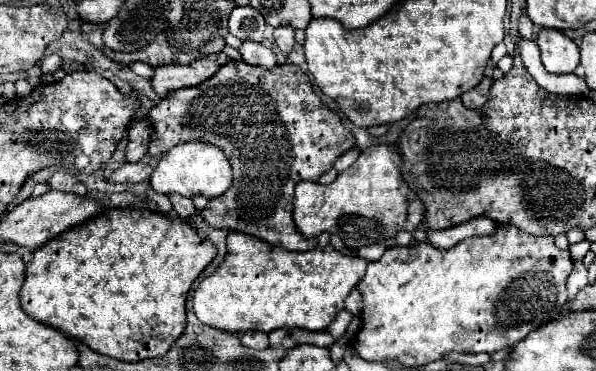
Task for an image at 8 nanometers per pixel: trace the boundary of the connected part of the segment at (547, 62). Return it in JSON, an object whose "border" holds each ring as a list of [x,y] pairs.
{"border":[[[541,30],[537,36],[541,62],[551,74],[571,74],[579,64],[579,48],[561,30]]]}

